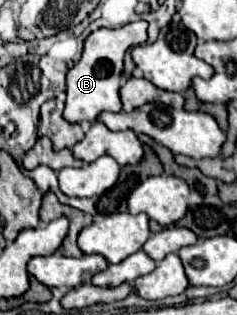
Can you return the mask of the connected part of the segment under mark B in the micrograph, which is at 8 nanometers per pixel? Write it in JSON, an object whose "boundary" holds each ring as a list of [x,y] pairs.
{"boundary":[[[138,19],[118,29],[96,29],[84,41],[84,51],[80,61],[66,73],[66,107],[64,119],[68,123],[94,123],[102,111],[118,113],[122,111],[120,103],[120,77],[122,77],[122,59],[128,47],[146,43],[148,23]]]}

